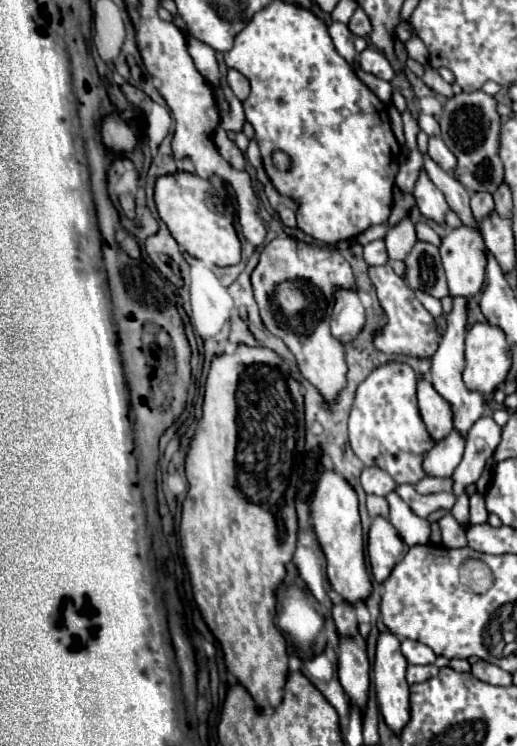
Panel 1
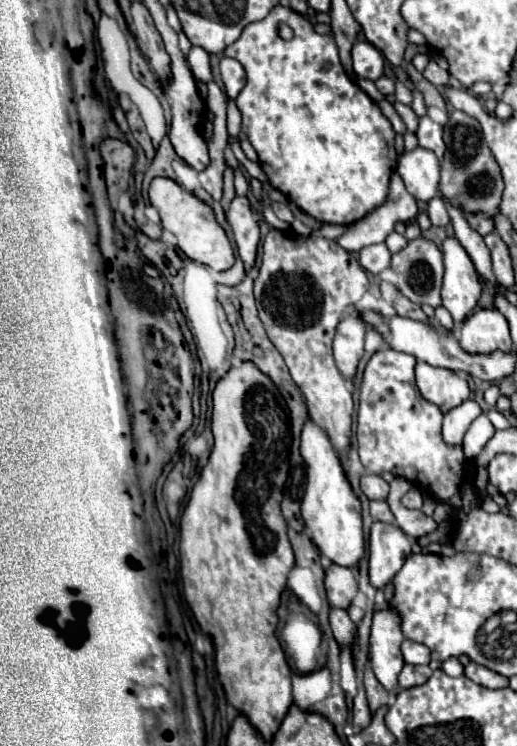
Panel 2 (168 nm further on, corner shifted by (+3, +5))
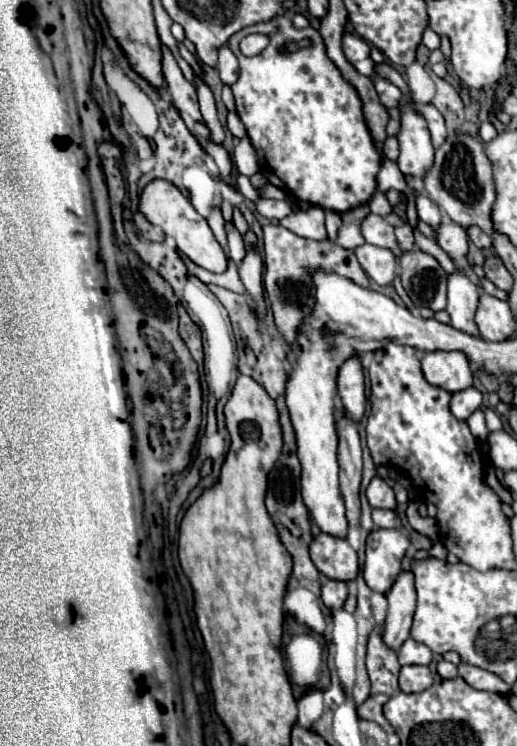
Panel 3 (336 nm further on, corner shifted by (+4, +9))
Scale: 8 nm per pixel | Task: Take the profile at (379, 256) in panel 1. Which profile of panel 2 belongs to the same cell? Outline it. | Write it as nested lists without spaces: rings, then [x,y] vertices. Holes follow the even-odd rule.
[[[385,243],[367,245],[359,251],[359,263],[369,273],[375,273],[375,275],[381,273],[385,267],[389,267],[389,261],[391,261],[391,253]]]

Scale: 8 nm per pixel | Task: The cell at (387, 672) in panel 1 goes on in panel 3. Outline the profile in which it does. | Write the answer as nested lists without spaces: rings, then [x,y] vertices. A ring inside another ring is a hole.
[[[402,571],[392,585],[392,589],[386,593],[388,599],[388,615],[384,623],[384,643],[398,651],[400,645],[408,639],[410,627],[412,627],[412,617],[416,609],[416,587],[414,587],[414,577],[412,571]]]

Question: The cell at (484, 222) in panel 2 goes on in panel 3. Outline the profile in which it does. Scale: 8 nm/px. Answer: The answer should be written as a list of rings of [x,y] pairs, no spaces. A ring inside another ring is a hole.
[[[468,227],[468,235],[470,235],[470,241],[478,247],[478,249],[490,249],[492,247],[492,239],[480,229],[480,227]]]

